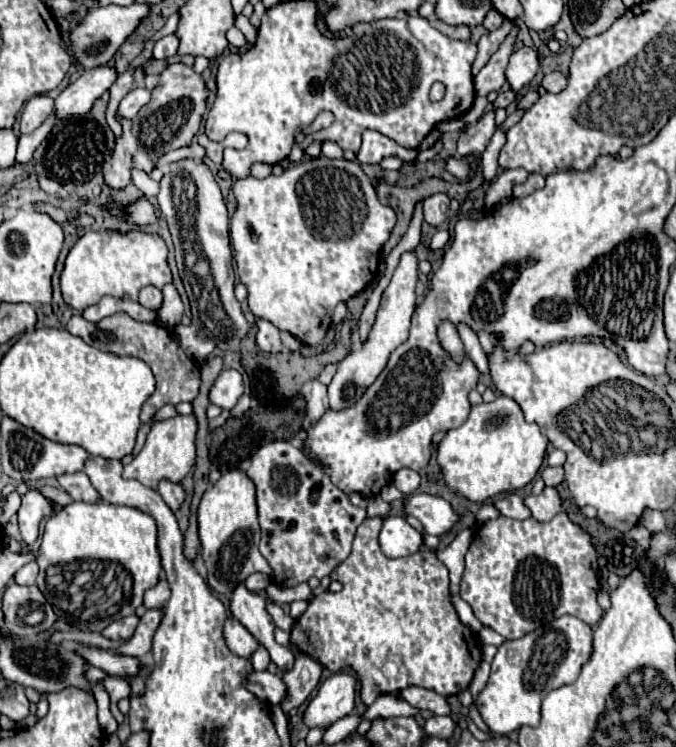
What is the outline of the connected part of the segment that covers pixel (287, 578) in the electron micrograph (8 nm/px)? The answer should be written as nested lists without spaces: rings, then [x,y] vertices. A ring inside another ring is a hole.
[[[271,441],[259,447],[259,451],[251,457],[249,469],[245,473],[253,479],[257,487],[257,507],[259,507],[259,525],[261,525],[261,555],[275,569],[275,579],[283,587],[293,587],[309,577],[323,579],[329,575],[339,563],[343,563],[351,553],[351,543],[355,537],[357,525],[367,517],[363,507],[357,507],[349,501],[349,497],[337,489],[329,477],[301,453],[301,449],[293,447],[287,441]]]

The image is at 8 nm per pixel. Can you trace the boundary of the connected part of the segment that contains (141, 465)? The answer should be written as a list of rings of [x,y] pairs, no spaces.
[[[193,413],[155,421],[139,455],[129,465],[125,465],[123,479],[135,479],[149,489],[155,489],[161,479],[169,479],[175,483],[181,481],[195,465],[195,435],[197,435],[197,419]]]

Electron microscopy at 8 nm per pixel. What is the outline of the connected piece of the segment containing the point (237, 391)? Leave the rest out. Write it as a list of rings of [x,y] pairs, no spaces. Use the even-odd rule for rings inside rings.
[[[225,369],[211,387],[209,399],[221,409],[233,409],[237,399],[243,395],[243,379],[235,369]]]

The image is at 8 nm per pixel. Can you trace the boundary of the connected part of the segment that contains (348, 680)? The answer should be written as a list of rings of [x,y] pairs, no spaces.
[[[347,673],[331,675],[317,691],[317,695],[309,701],[303,723],[313,729],[327,729],[337,719],[351,713],[355,707],[355,679]]]

